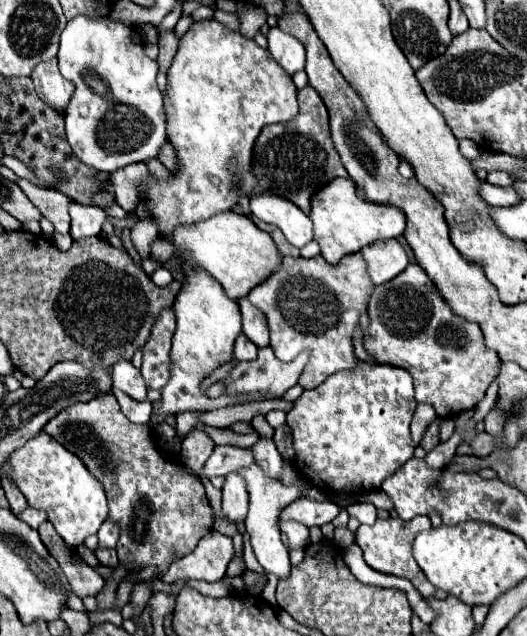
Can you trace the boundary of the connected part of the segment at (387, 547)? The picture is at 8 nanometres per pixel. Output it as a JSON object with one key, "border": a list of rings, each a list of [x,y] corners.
{"border":[[[426,515],[422,517],[414,517],[409,521],[403,521],[398,517],[388,517],[388,519],[378,519],[374,525],[360,525],[356,531],[356,543],[362,547],[364,551],[364,559],[366,563],[380,571],[380,573],[388,573],[388,575],[396,575],[396,577],[404,577],[408,581],[412,581],[412,585],[420,591],[420,595],[424,599],[432,597],[436,593],[436,589],[430,585],[430,581],[424,577],[422,569],[418,567],[413,554],[413,541],[420,531],[430,529],[430,519]]]}

